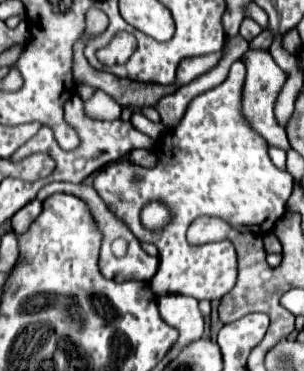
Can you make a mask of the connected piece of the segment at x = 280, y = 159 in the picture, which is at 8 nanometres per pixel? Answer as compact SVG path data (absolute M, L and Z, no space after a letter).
M270 145L270 147L268 147L268 153L270 153L272 163L274 163L278 169L286 169L286 151Z

